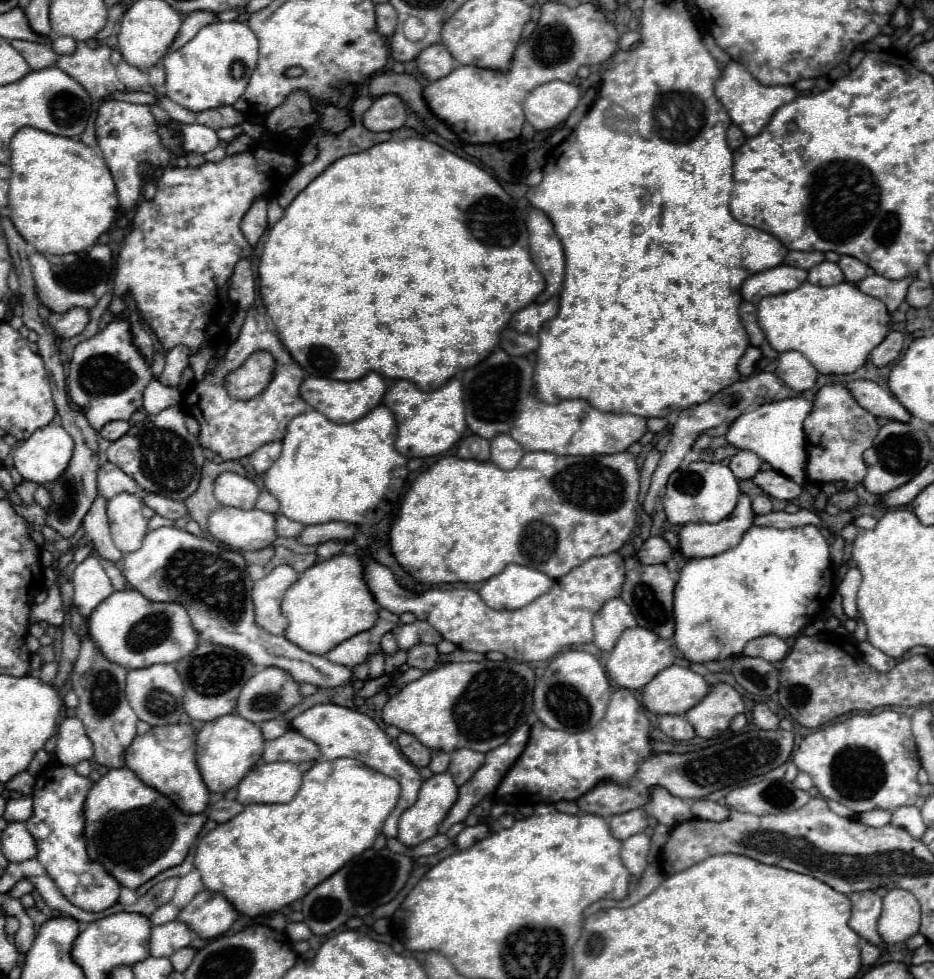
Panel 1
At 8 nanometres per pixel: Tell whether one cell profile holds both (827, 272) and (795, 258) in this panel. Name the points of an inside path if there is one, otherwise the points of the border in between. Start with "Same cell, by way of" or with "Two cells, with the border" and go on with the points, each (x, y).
Two cells, with the border (808, 272), (809, 269), (811, 269), (811, 267), (817, 266), (819, 263), (822, 263), (825, 260)

